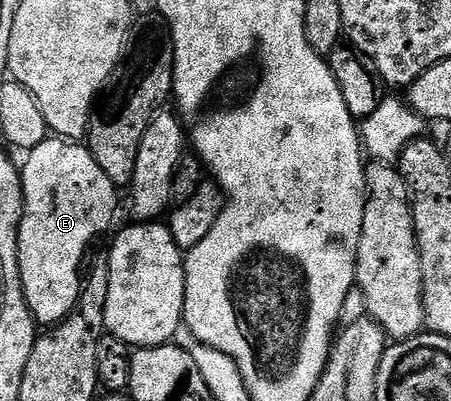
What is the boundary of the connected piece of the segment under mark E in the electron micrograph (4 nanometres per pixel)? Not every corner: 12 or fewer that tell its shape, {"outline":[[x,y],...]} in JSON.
{"outline":[[85,143],[20,168],[20,274],[35,321],[76,306],[119,189]]}

